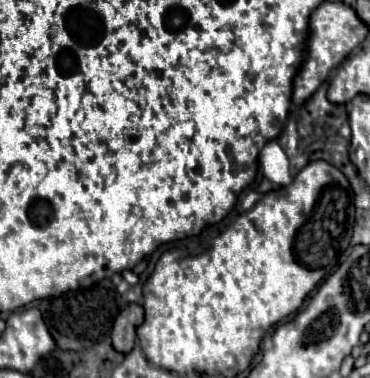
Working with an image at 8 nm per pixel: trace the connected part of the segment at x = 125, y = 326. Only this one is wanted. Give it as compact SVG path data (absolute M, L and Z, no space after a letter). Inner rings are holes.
M130 304L118 318L112 330L112 342L114 348L118 352L128 354L134 346L134 338L136 338L136 328L142 324L144 318L144 310L140 304Z

